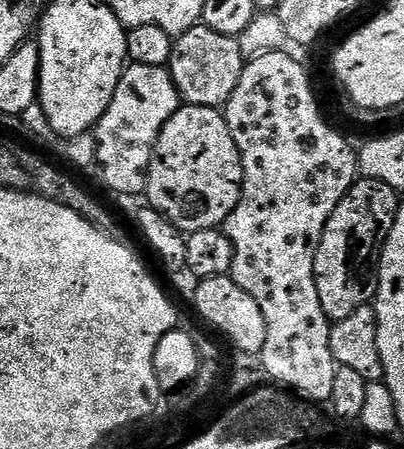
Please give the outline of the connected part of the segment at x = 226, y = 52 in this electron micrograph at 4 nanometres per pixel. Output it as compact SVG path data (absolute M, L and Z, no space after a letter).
M199 25L175 38L168 70L183 104L222 109L232 93L236 93L236 85L240 85L247 62L247 56L242 54L241 42L235 36L216 33L216 29Z

